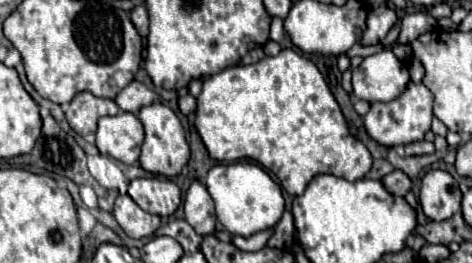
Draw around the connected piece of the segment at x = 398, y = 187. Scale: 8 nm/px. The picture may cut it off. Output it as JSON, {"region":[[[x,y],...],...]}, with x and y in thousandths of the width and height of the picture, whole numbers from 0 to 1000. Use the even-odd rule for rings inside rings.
{"region":[[[831,650],[822,658],[814,681],[809,681],[809,703],[818,711],[818,726],[826,741],[839,741],[839,749],[856,749],[864,726],[869,726],[869,673],[856,665],[852,650]]]}

